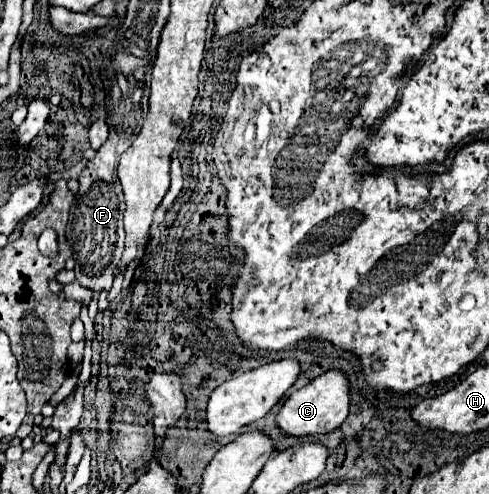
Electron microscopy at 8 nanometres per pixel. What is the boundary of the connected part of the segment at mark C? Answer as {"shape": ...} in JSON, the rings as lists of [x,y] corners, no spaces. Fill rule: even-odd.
{"shape":[[[329,369],[317,379],[313,379],[309,385],[305,385],[303,389],[295,391],[285,401],[285,405],[277,415],[277,425],[287,435],[297,435],[297,437],[311,435],[311,433],[327,433],[339,427],[347,419],[349,403],[351,403],[351,383],[347,373],[343,369]]]}

